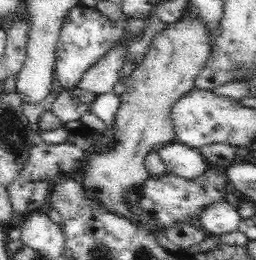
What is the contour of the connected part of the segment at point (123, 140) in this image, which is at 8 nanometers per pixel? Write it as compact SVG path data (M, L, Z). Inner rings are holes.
M191 19L169 24L164 33L155 37L145 60L125 78L125 90L118 96L119 106L109 132L111 135L113 133L113 144L105 150L87 152L81 160L76 176L85 197L84 210L96 214L96 210L101 209L131 219L128 202L137 188L150 177L144 163L146 156L153 151L152 146L177 139L172 106L193 89L195 77L203 70L209 57L207 33Z

